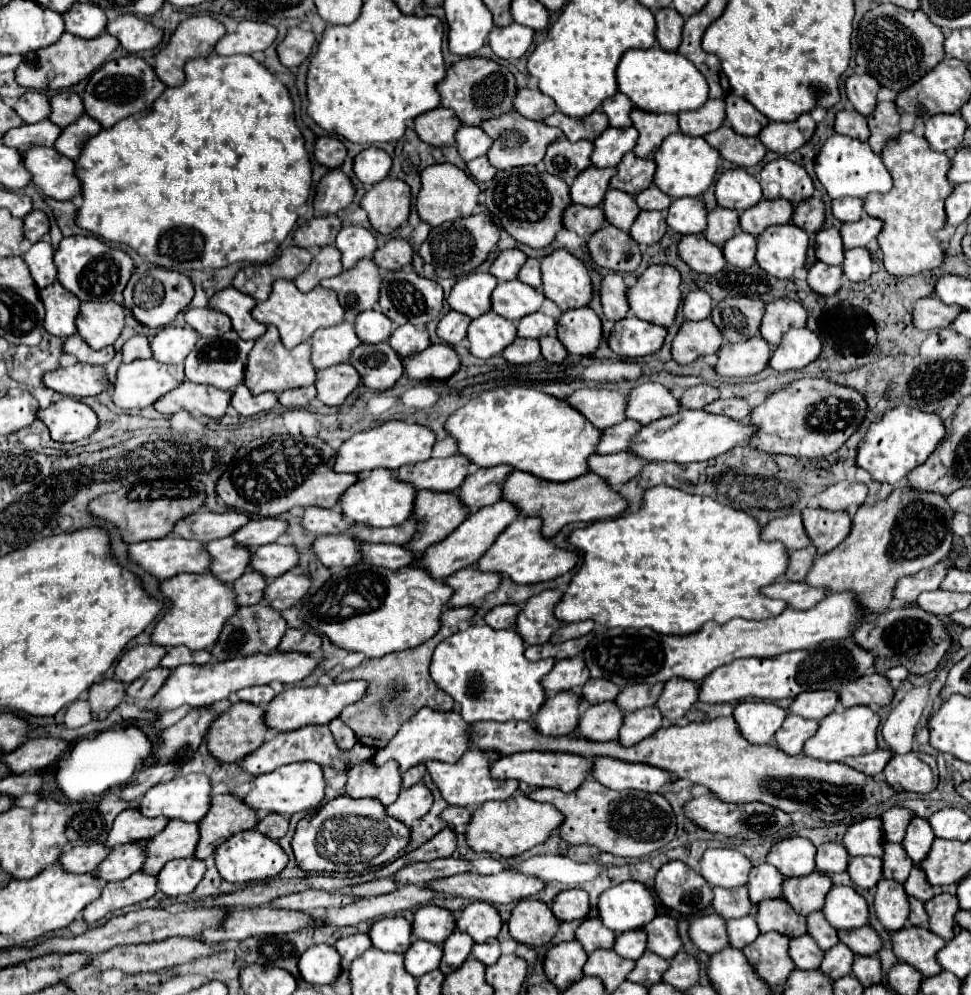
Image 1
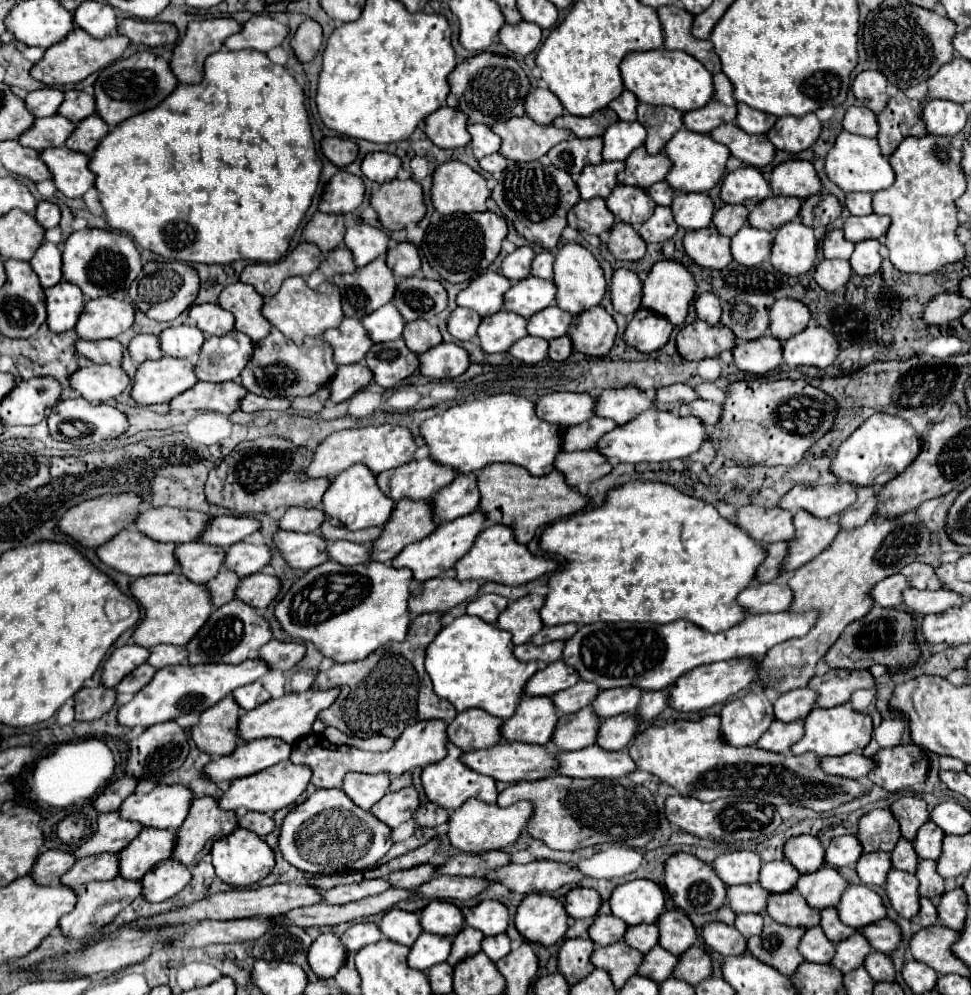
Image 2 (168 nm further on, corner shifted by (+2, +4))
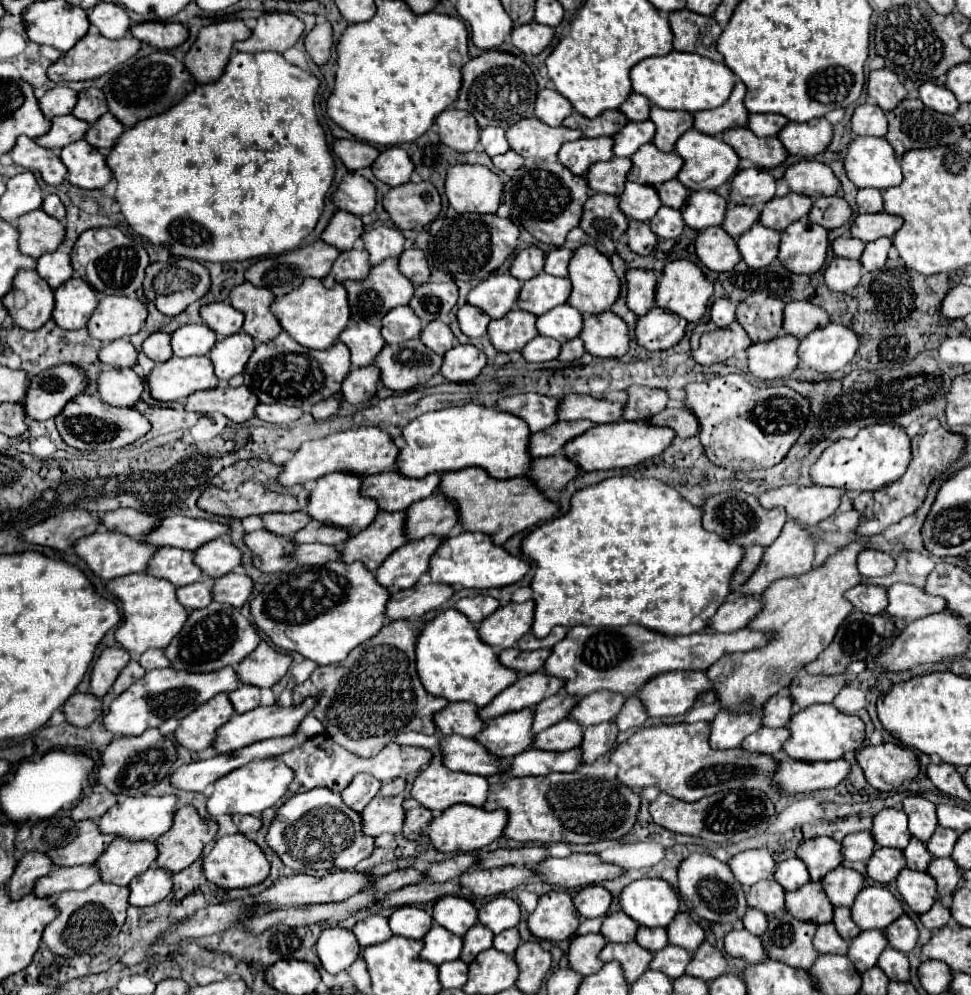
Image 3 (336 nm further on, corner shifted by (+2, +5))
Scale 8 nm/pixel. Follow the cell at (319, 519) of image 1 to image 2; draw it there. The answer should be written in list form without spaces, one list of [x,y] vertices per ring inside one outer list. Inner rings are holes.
[[[290,507],[280,519],[280,529],[284,531],[300,531],[300,533],[320,533],[318,527],[326,519],[322,509],[306,509],[306,507]]]

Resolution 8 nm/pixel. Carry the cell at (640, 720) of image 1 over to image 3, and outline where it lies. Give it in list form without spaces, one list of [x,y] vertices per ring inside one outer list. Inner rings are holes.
[[[602,722],[584,730],[584,740],[580,744],[582,764],[596,762],[598,756],[610,752],[614,748],[614,740],[618,736],[618,728],[614,722]]]

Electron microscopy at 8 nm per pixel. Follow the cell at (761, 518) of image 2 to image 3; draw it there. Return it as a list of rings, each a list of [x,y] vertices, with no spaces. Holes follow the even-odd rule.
[[[720,492],[720,494],[710,496],[702,506],[704,528],[716,532],[722,540],[738,544],[742,548],[750,548],[754,544],[764,546],[764,548],[770,546],[778,538],[784,522],[786,522],[786,510],[782,510],[782,508],[764,510],[760,506],[758,498],[752,494],[746,494],[746,492],[732,492],[732,494],[728,494],[728,498],[726,498],[726,492]]]

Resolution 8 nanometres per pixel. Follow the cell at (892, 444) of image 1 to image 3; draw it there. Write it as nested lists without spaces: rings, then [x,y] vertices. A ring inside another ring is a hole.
[[[874,424],[862,428],[854,438],[842,438],[822,452],[816,464],[810,468],[810,478],[820,486],[834,486],[842,490],[866,492],[878,490],[894,480],[898,480],[912,458],[910,438],[902,426],[892,424]]]

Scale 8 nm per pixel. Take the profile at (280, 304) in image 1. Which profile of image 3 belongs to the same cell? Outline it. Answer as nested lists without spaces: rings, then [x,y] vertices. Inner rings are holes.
[[[306,278],[302,286],[292,290],[290,294],[276,298],[272,304],[272,314],[280,320],[282,328],[302,346],[326,350],[338,342],[338,334],[348,326],[350,308],[348,308],[348,294],[342,284],[334,288],[324,288],[320,280]]]

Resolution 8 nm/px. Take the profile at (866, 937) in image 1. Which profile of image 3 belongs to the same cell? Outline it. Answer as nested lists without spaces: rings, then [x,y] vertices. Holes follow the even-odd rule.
[[[900,916],[896,922],[892,922],[886,930],[884,930],[886,938],[888,938],[888,944],[904,954],[908,954],[916,942],[918,942],[918,928],[914,924],[914,920],[910,916]]]

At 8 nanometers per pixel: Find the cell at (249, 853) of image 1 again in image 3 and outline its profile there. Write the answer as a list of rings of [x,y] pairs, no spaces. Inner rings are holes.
[[[232,834],[232,836],[222,836],[216,840],[214,848],[202,860],[202,870],[204,870],[206,880],[216,884],[218,888],[224,888],[224,890],[248,888],[266,880],[270,872],[270,862],[266,860],[264,852],[258,848],[256,842],[252,842],[244,834]]]

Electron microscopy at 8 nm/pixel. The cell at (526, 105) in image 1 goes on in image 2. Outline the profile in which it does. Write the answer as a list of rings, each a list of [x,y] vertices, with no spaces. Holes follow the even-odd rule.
[[[542,87],[530,91],[530,97],[526,97],[524,101],[524,109],[530,119],[542,125],[548,125],[554,117],[558,117],[564,111],[558,97],[550,89],[542,89]]]

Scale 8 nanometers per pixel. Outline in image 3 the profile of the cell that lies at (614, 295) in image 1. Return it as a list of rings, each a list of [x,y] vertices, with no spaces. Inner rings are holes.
[[[628,270],[628,308],[638,316],[646,314],[654,306],[654,290],[658,278],[652,270]]]

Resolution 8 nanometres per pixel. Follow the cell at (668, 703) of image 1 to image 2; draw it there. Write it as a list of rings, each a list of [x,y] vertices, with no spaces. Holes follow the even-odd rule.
[[[646,691],[646,693],[642,695],[642,701],[640,701],[636,713],[640,715],[642,721],[652,721],[652,719],[656,719],[666,707],[668,707],[668,703],[666,703],[666,691]]]

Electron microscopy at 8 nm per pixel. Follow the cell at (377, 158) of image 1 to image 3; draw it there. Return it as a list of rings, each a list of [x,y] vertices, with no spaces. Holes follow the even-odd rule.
[[[394,146],[394,148],[380,152],[376,162],[372,164],[372,172],[380,182],[384,182],[388,186],[402,186],[402,184],[410,182],[414,164],[402,148]]]

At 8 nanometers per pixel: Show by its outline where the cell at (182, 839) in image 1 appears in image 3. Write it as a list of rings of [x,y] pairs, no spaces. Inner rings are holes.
[[[116,838],[100,854],[100,858],[96,858],[94,866],[98,866],[102,882],[110,882],[116,886],[128,886],[134,876],[150,868],[156,856],[158,856],[158,850],[154,842],[150,840],[128,842],[128,840]]]

